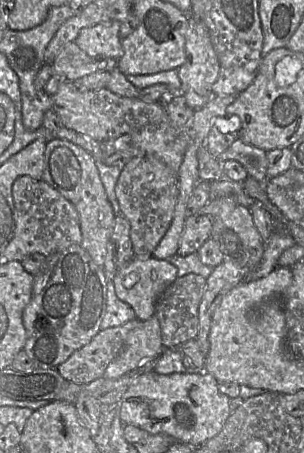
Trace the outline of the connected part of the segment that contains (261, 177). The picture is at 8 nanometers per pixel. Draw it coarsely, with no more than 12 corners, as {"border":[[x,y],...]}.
{"border":[[238,136],[219,159],[239,162],[248,176],[261,184],[267,152]]}

